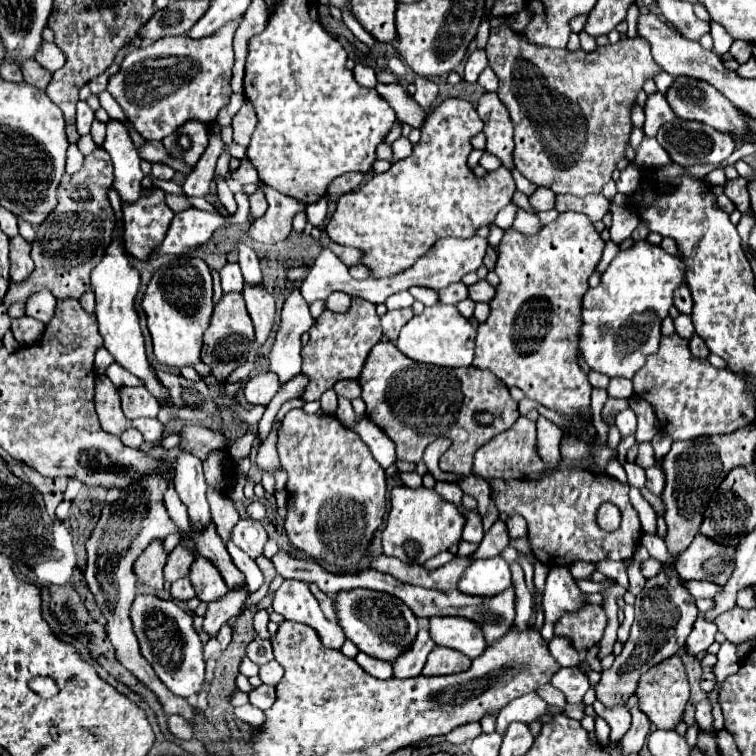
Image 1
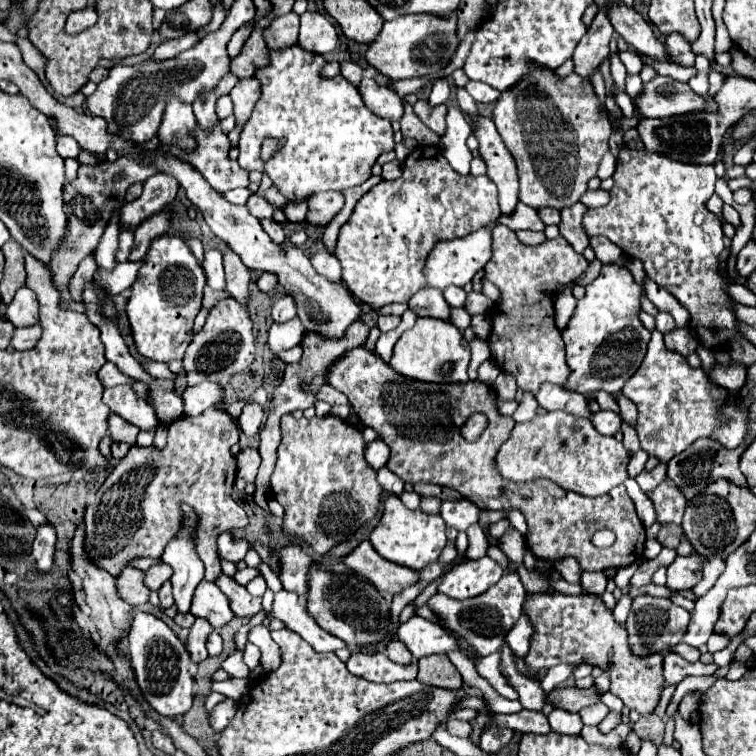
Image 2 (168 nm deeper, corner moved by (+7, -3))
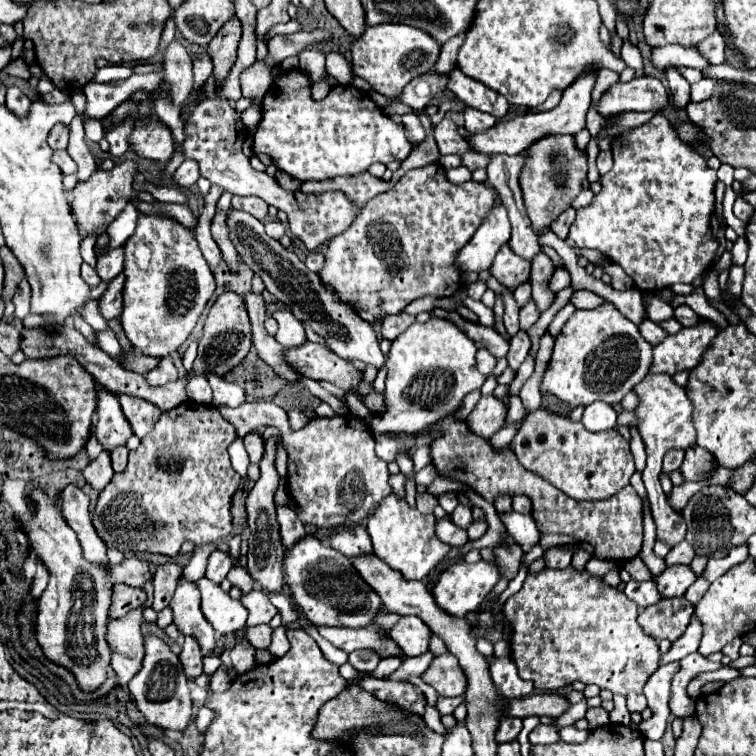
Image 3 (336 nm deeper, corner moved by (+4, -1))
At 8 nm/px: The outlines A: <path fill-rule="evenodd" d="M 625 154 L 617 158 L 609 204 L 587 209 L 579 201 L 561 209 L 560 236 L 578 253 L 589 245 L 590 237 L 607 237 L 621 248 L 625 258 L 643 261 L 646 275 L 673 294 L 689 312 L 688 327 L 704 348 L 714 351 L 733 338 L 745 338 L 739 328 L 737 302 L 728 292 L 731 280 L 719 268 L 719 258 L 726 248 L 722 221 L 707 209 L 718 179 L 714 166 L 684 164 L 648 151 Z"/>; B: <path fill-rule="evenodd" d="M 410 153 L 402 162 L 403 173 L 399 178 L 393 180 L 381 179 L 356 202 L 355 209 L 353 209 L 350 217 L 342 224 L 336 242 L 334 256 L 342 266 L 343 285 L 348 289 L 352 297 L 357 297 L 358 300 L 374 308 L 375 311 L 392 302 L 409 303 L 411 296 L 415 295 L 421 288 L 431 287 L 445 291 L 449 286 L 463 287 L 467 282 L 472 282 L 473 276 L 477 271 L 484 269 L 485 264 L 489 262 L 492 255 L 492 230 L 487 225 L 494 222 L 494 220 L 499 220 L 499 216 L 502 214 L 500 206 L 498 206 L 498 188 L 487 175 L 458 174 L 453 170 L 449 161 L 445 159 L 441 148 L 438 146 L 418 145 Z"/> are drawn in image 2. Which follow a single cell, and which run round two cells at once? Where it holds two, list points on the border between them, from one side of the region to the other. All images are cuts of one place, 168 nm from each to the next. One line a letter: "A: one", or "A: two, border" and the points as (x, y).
A: two, border (588, 210), (584, 213), (581, 224), (589, 237)
B: two, border (486, 227), (480, 227), (460, 237), (440, 239), (430, 249), (420, 269), (426, 286)

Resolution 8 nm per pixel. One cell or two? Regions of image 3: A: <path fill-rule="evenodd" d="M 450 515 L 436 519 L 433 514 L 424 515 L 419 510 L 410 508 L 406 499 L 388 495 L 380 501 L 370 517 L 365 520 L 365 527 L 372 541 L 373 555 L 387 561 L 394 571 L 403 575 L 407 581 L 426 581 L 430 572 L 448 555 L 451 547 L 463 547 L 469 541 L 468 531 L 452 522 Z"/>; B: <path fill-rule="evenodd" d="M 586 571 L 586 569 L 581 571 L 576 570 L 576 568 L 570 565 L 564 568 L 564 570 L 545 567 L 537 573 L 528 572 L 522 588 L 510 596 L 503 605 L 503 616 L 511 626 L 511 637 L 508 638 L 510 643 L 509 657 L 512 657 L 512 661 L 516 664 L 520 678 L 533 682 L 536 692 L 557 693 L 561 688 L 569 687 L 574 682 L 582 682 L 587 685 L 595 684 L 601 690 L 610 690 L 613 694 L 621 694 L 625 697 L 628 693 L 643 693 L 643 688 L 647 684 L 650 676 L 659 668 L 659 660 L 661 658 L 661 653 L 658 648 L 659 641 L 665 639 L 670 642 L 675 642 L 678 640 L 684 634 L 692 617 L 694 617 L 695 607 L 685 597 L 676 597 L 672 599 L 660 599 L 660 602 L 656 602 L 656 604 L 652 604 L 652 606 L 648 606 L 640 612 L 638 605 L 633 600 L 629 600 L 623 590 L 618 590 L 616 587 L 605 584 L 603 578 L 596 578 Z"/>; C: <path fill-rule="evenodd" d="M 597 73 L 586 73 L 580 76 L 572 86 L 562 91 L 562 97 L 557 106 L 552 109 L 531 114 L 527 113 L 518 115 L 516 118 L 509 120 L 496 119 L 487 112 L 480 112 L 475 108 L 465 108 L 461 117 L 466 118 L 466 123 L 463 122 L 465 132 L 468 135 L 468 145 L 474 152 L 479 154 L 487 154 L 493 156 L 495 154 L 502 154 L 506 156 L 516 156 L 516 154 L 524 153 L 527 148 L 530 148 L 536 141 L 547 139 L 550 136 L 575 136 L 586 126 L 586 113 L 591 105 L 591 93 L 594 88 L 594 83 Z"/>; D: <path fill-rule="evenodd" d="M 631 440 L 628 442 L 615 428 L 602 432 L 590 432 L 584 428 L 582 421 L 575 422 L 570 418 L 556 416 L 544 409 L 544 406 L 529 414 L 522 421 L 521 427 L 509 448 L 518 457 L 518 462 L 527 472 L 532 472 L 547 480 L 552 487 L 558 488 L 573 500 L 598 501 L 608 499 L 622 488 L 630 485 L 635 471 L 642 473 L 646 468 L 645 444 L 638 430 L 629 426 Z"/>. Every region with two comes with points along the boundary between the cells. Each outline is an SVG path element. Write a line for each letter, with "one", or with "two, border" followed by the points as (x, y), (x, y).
A: two, border (436, 519), (434, 534), (450, 547)
B: two, border (640, 612), (636, 618), (639, 625), (658, 641)
C: two, border (497, 119), (485, 131), (469, 135)
D: two, border (628, 442), (631, 456), (635, 470)

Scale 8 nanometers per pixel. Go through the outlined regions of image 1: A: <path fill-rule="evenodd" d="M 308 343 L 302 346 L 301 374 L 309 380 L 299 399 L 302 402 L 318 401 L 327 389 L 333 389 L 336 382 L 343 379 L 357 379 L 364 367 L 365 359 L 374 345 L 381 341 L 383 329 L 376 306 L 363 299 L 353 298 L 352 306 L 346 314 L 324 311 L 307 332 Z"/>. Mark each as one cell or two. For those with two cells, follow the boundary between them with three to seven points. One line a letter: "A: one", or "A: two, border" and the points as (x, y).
A: one

